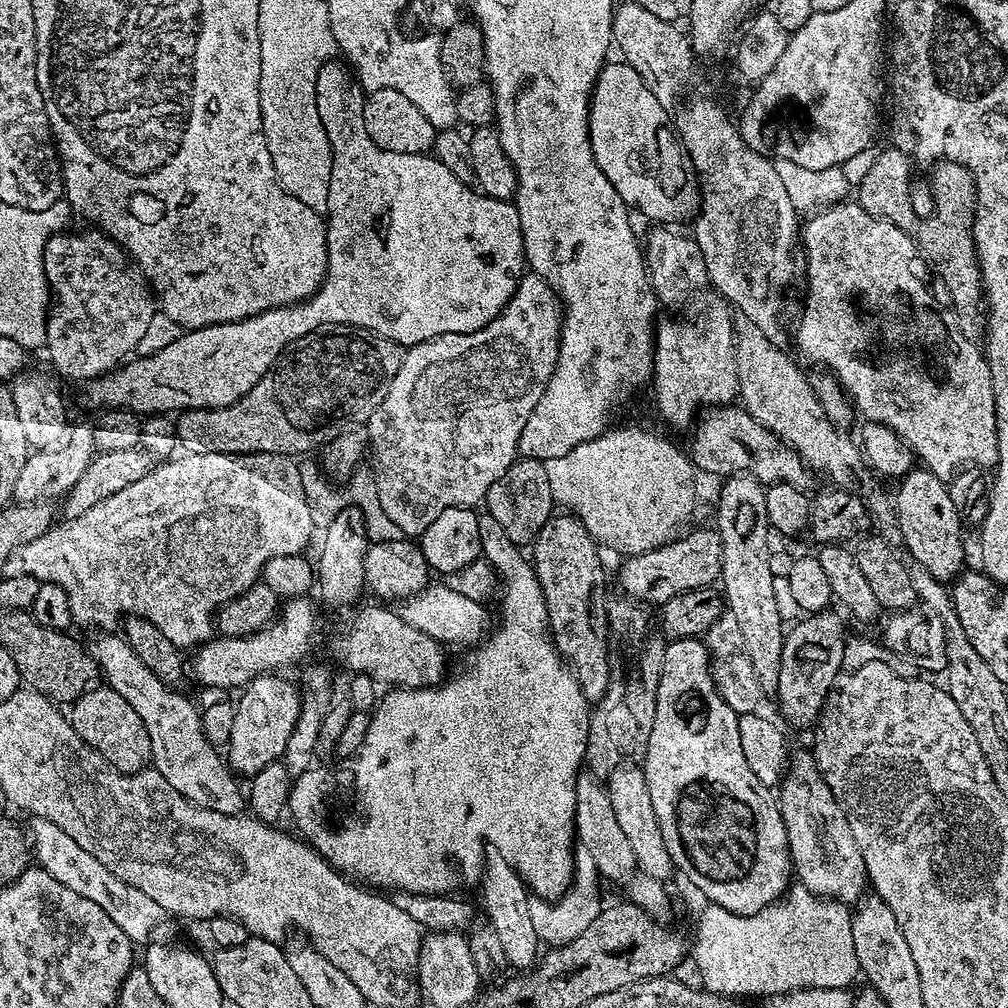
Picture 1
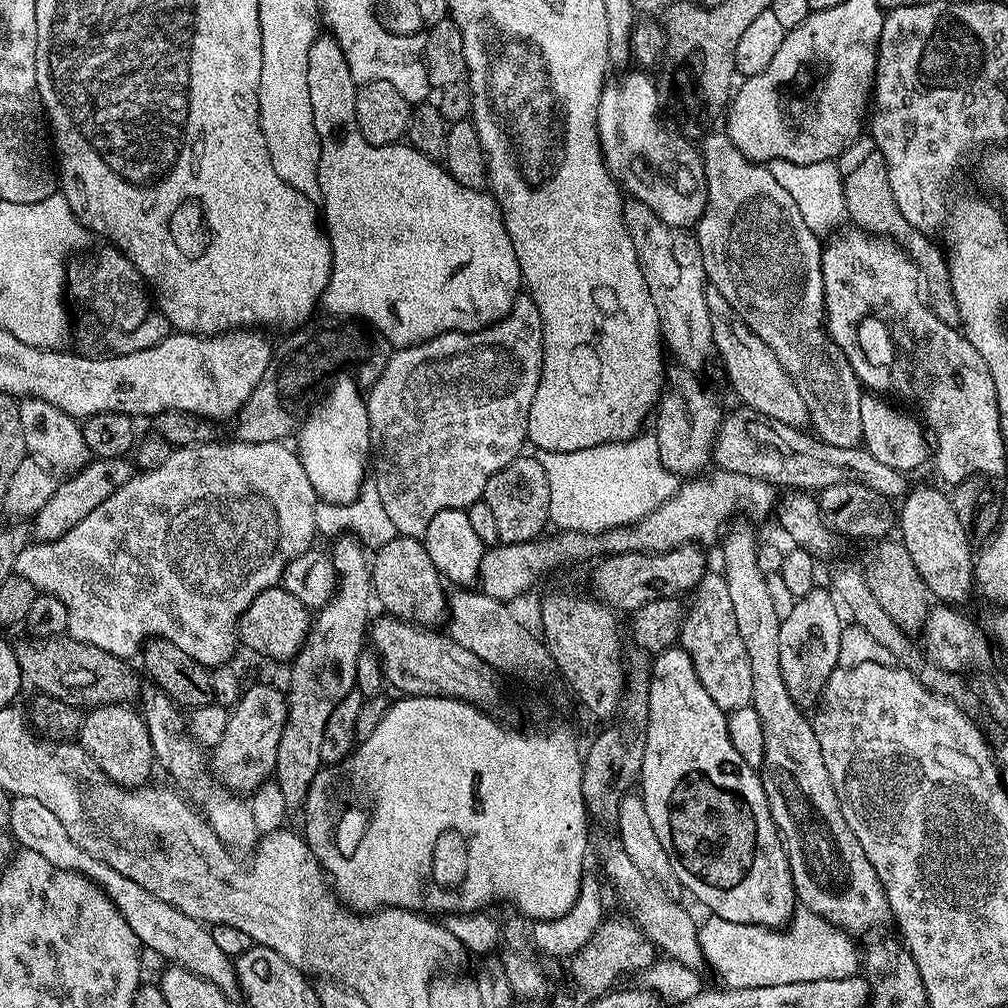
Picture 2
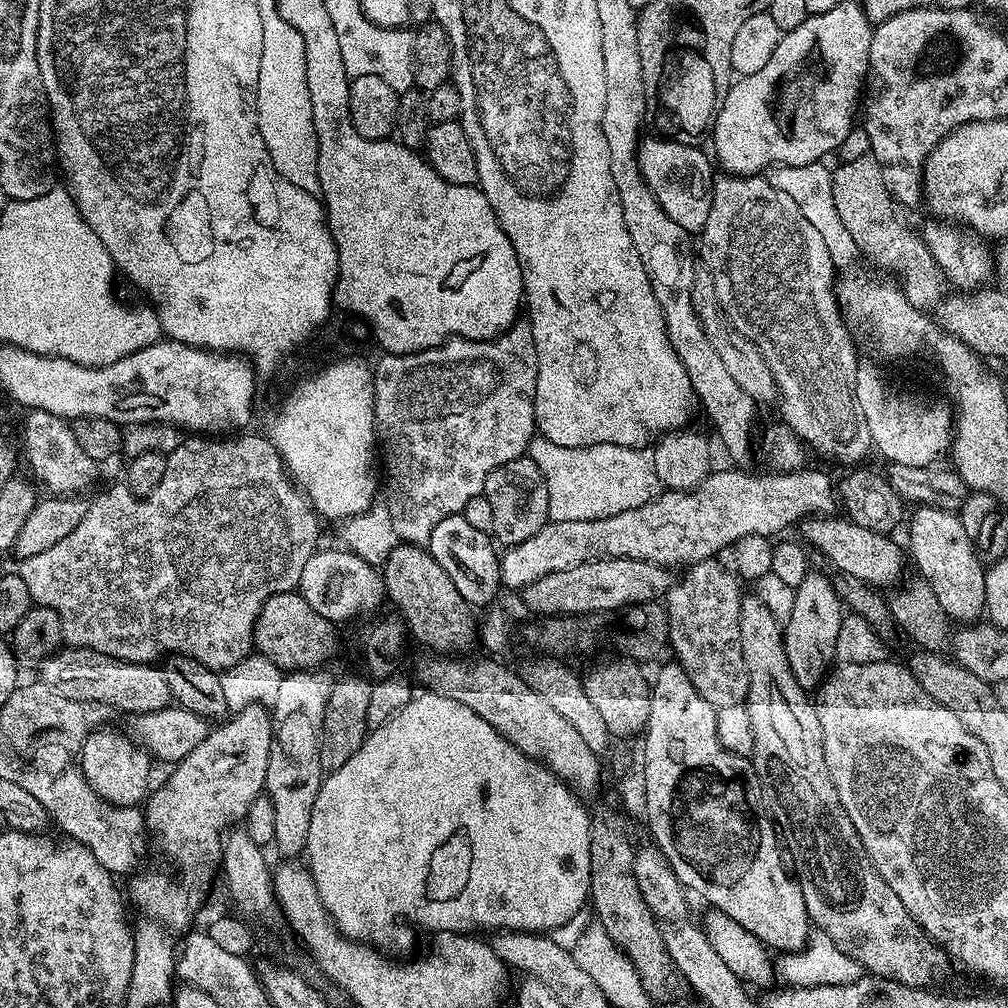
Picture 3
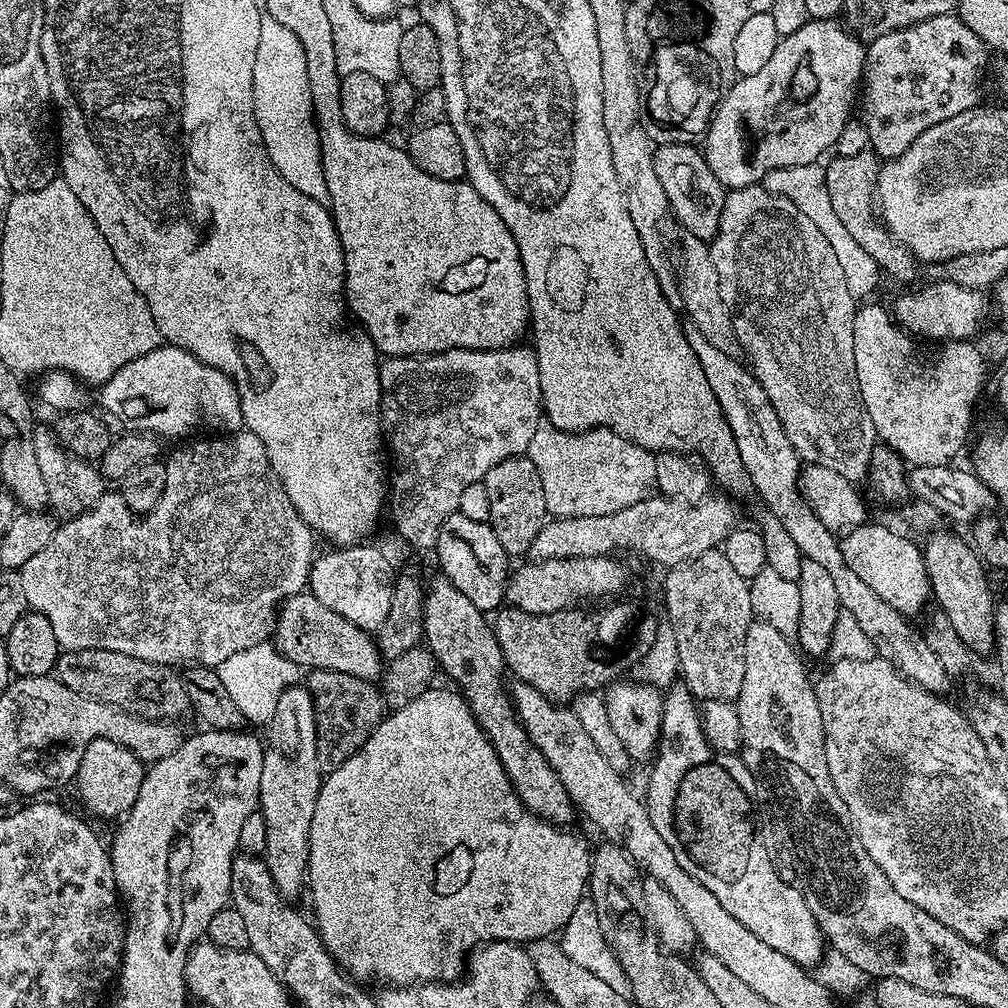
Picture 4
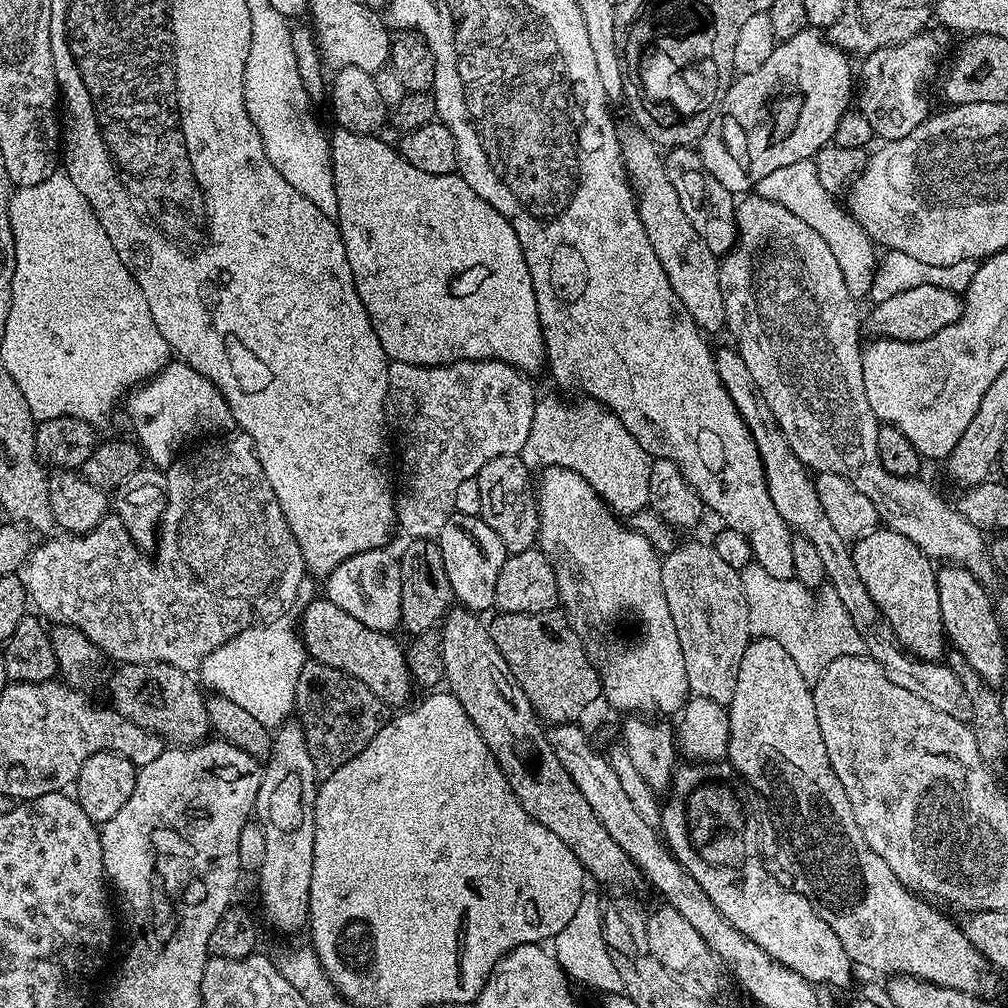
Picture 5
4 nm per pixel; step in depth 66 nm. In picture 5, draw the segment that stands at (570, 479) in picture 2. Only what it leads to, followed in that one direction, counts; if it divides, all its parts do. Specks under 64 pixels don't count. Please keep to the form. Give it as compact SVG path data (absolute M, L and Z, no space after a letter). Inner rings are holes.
M541 395L536 401L534 422L530 422L530 438L526 438L526 446L518 455L532 470L543 466L576 472L582 478L586 478L586 482L590 482L590 486L601 496L611 511L621 518L631 518L636 512L649 507L653 457L649 456L646 450L642 450L642 446L638 446L634 434L630 434L626 426L622 426L620 419L604 405L591 398L577 400L580 401L573 408L567 408L566 405L560 404L558 397Z

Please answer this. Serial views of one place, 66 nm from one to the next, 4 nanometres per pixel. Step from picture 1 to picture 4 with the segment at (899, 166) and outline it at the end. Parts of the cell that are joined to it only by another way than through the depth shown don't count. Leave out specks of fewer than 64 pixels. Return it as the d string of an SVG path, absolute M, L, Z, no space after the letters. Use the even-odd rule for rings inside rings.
M869 150L850 154L849 156L833 155L832 161L824 164L826 174L826 190L830 190L830 202L834 206L834 214L842 221L842 226L874 258L881 273L885 277L893 276L896 280L912 280L916 276L918 261L916 255L906 246L902 246L888 233L887 227L879 219L874 218L876 202L876 179L880 173L880 164L875 152Z

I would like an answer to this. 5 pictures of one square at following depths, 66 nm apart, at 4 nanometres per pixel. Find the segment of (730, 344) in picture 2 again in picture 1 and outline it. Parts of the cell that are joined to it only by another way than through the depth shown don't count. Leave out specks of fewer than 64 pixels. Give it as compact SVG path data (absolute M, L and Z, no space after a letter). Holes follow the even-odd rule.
M736 312L732 321L732 329L736 331L736 357L738 358L738 400L748 412L758 418L758 422L762 422L762 426L766 426L766 430L770 430L778 439L784 440L787 444L803 458L805 465L813 473L821 472L824 476L829 476L833 480L831 482L836 486L848 486L852 479L856 476L860 464L862 468L862 452L858 447L857 441L852 440L841 429L830 422L830 418L826 414L826 410L822 410L822 402L818 402L818 398L812 389L811 379L783 352L777 341L772 340L762 330L758 330L758 326L754 326L754 322L750 322L750 318L746 318L746 314Z

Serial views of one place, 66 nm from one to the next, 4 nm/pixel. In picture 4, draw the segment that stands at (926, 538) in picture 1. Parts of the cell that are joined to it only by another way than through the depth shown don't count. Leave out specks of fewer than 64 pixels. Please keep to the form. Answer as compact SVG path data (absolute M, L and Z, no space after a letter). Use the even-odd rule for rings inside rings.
M952 532L931 533L928 541L923 541L922 551L926 570L932 587L931 599L938 603L939 611L950 618L950 626L958 633L958 638L966 642L966 646L974 654L991 653L996 643L994 630L994 614L997 601L992 600L992 588L988 585L989 569L983 560L976 555L975 547L967 539L955 536Z

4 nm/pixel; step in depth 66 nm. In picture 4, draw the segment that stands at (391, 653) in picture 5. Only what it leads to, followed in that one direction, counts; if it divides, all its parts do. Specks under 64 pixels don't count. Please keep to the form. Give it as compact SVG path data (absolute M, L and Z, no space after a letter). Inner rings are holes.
M308 590L294 594L280 605L274 617L274 632L275 628L275 647L301 669L338 671L376 682L386 668L375 639L354 622L347 621L342 615L322 605Z

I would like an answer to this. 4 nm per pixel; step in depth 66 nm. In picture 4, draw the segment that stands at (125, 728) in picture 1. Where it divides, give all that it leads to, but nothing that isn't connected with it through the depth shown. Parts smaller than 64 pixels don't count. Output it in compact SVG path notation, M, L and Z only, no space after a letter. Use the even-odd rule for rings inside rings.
M95 740L86 746L82 754L82 762L76 771L74 788L80 791L80 800L96 816L104 820L115 821L123 818L138 802L138 790L142 790L142 782L146 765L139 760L126 746L118 746L118 742ZM116 816L116 817L115 817Z

